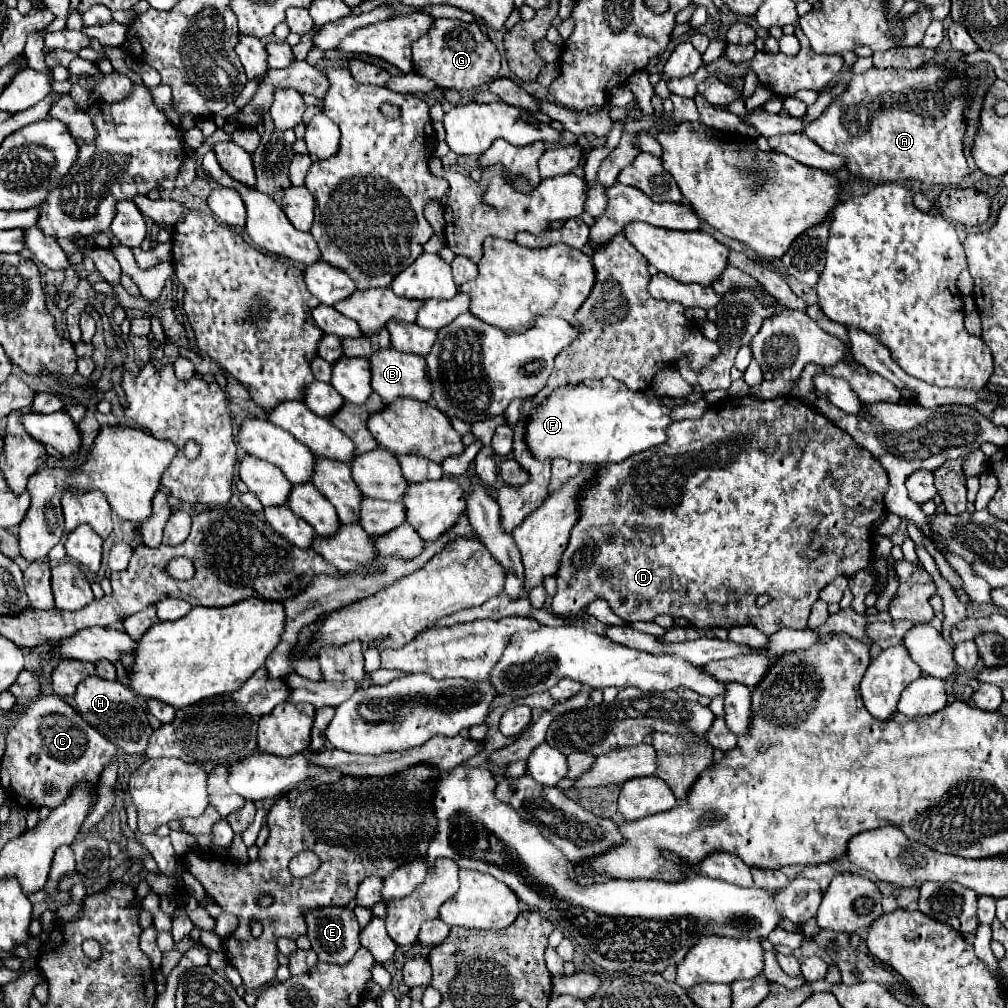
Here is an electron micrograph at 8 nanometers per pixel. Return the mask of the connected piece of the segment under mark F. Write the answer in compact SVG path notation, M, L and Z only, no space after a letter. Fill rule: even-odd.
M606 377L552 391L526 419L524 441L538 461L564 457L582 465L620 463L666 441L666 427L670 423L670 409L658 399L646 397L642 391L632 391L620 381Z

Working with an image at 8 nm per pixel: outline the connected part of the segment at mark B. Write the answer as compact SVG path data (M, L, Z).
M378 349L370 357L372 365L372 389L386 401L394 403L396 399L412 397L416 401L430 401L430 379L426 369L426 359L412 353L402 353L396 349Z

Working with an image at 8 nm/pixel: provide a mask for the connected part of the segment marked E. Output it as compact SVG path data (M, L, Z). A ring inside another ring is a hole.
M352 905L312 909L312 913L306 913L306 925L308 939L320 961L344 965L360 947L360 925Z

